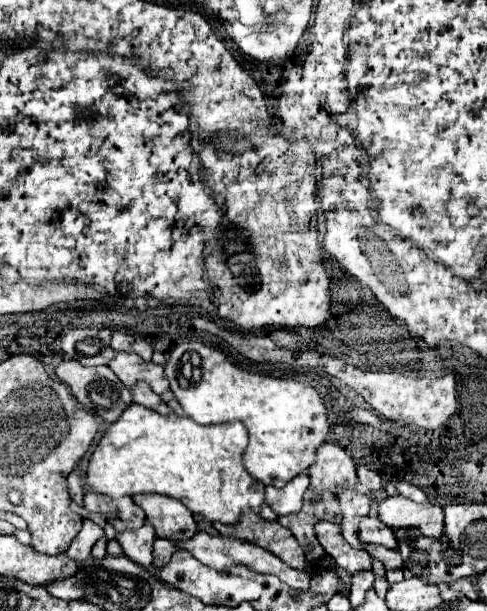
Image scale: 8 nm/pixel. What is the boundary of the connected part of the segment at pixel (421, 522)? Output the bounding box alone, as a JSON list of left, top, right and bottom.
[379,496,443,538]

